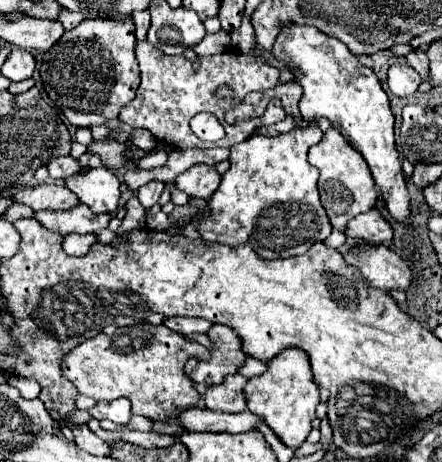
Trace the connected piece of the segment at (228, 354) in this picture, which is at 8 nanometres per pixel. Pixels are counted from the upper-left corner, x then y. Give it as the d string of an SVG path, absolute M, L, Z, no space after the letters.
M215 324L207 336L215 344L215 350L211 350L211 362L191 360L187 362L187 374L191 374L197 384L213 386L221 384L227 374L235 374L237 368L243 366L243 362L251 356L243 350L243 340L231 326Z

